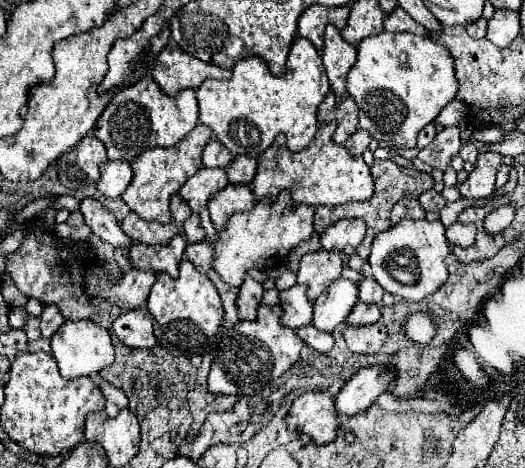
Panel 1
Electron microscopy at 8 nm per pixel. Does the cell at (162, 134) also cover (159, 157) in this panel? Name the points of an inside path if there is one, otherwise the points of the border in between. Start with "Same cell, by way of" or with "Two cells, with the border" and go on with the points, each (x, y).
Two cells, with the border (130, 163), (133, 163), (135, 158), (138, 158), (147, 150), (176, 146), (189, 132), (192, 132), (200, 124)

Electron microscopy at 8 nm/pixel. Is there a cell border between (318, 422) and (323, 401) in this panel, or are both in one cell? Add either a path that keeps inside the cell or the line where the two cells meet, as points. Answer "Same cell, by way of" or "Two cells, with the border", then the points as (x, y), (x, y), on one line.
Same cell, by way of (312, 413)

